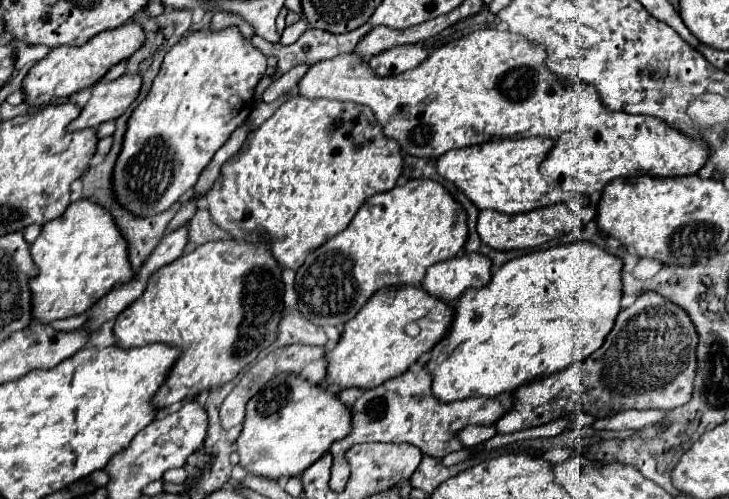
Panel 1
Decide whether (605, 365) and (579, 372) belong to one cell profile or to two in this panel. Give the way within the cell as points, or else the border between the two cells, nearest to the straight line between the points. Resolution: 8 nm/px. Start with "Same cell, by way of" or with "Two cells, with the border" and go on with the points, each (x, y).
Same cell, by way of (592, 368)

